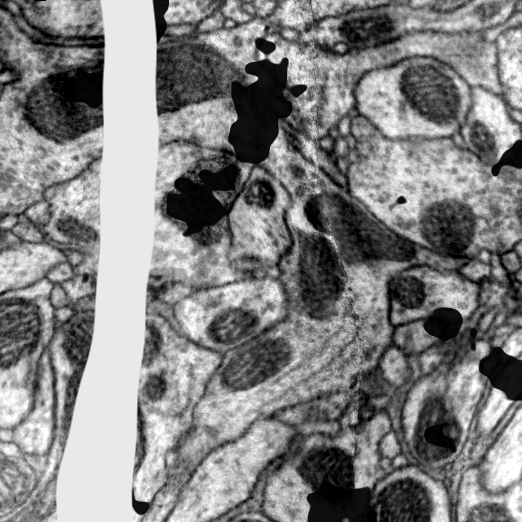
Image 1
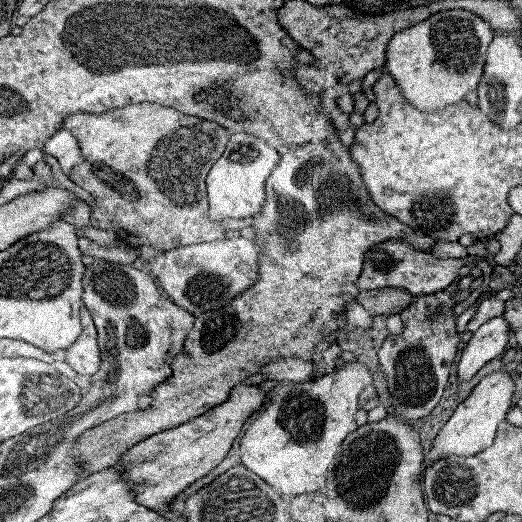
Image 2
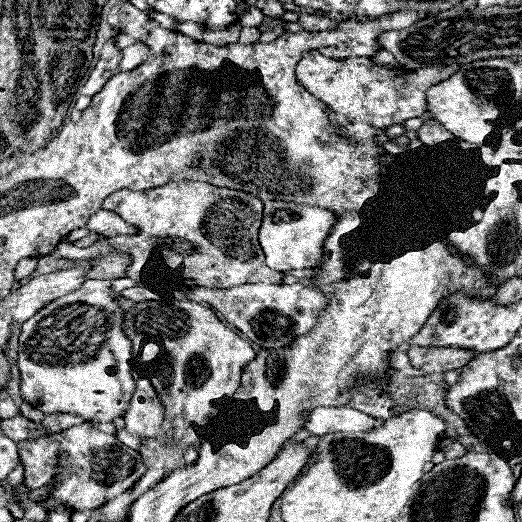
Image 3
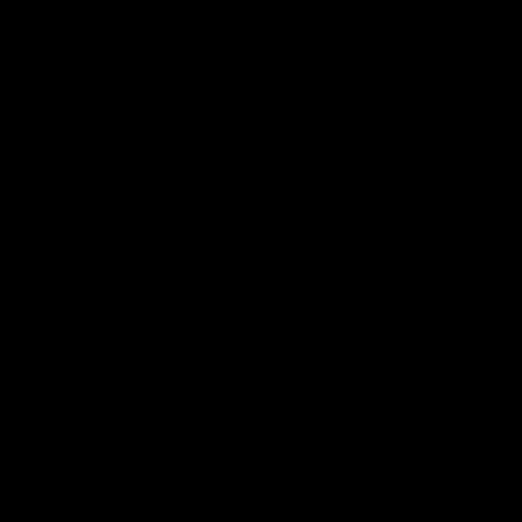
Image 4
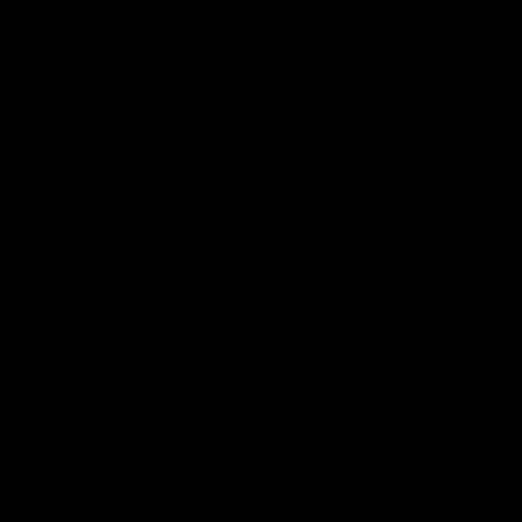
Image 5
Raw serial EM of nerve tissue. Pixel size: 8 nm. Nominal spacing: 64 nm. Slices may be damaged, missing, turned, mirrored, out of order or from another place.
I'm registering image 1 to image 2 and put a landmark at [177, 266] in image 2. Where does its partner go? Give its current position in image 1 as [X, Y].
[203, 305]

